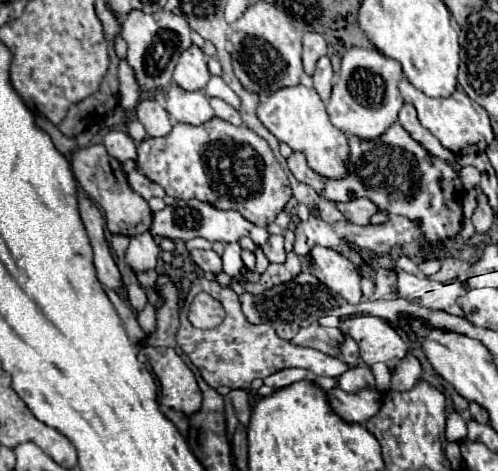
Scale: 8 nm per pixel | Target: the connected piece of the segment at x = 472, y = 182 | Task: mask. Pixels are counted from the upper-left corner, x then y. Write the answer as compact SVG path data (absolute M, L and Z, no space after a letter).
M464 166L460 170L460 180L462 180L462 184L464 184L466 190L472 190L480 182L480 170L474 168L474 166Z

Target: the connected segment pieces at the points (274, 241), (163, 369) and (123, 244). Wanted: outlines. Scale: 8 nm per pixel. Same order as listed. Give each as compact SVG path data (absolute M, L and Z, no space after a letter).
M270 236L268 242L264 244L264 254L270 262L284 262L286 260L286 250L284 250L284 236Z
M146 348L144 354L160 382L160 404L180 410L184 414L194 414L202 404L202 392L196 384L192 370L184 364L176 350Z
M116 234L116 236L112 236L110 246L112 246L112 250L116 252L116 256L118 256L120 260L124 260L124 254L126 254L126 248L128 248L128 238L122 236L122 234Z

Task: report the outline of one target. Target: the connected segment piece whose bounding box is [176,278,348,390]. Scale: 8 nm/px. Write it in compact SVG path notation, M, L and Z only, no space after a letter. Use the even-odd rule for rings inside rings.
M198 278L192 284L192 288L190 288L182 308L180 308L180 330L176 334L176 342L212 388L228 386L228 388L250 390L250 384L254 378L266 378L282 368L292 368L292 366L306 368L318 376L340 376L344 370L348 370L348 366L340 358L332 358L332 356L322 354L314 348L302 348L302 346L290 344L288 340L282 340L270 324L248 322L240 310L240 302L238 302L238 296L234 294L234 290L220 286L216 280L210 280L210 278ZM200 292L210 294L212 298L216 298L224 306L226 318L218 328L196 330L188 322L186 316L188 316L190 302Z

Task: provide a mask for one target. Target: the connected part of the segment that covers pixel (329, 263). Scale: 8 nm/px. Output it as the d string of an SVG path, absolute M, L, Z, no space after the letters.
M316 246L310 254L310 272L330 290L342 294L350 304L360 302L360 274L354 270L352 262L336 250Z

